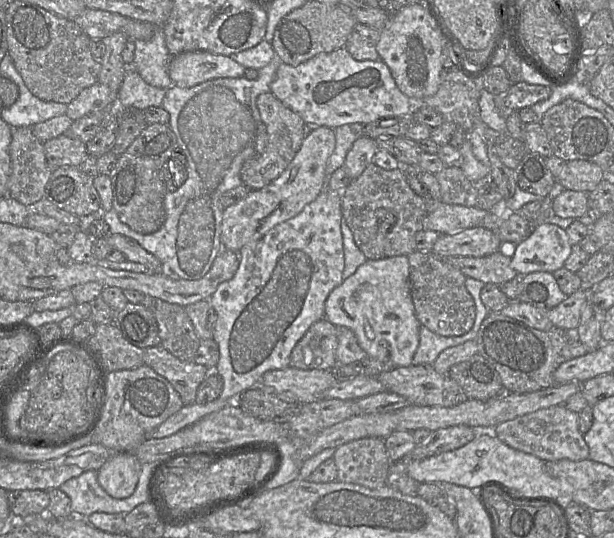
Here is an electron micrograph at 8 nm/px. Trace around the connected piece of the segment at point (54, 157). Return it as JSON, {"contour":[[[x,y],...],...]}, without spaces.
{"contour":[[[67,134],[46,141],[44,151],[52,171],[61,166],[79,167],[88,156],[86,143]]]}

